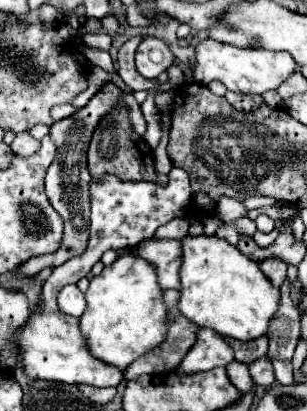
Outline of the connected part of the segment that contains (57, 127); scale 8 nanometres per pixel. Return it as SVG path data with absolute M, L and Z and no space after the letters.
M104 83L104 87L90 99L90 103L86 107L82 107L80 111L76 111L68 119L56 121L50 127L50 137L54 139L58 151L56 151L56 159L52 161L52 165L50 165L50 169L46 173L46 197L50 199L52 207L58 211L58 215L64 219L64 239L62 239L62 245L60 245L60 249L56 253L42 255L42 257L36 257L36 259L30 259L30 261L22 263L16 269L20 275L32 277L32 275L40 273L46 267L58 267L64 261L68 261L68 259L72 259L76 255L82 255L86 251L88 233L90 233L90 191L88 191L90 173L88 173L88 167L86 167L86 151L88 151L88 143L90 143L90 137L92 137L98 121L122 97L124 97L126 103L136 101L132 95L122 93L116 85Z

